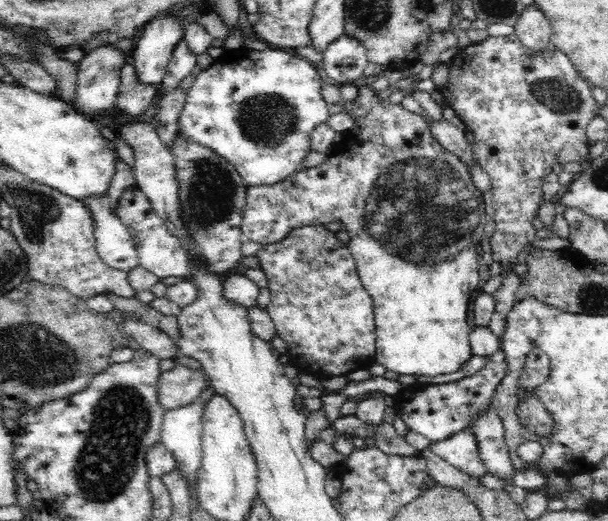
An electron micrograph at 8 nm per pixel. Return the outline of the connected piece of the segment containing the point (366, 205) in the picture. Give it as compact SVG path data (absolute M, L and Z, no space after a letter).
M370 80L358 82L358 98L352 102L343 102L343 112L349 113L355 119L357 135L359 139L349 142L348 146L336 148L329 153L328 158L317 165L317 167L303 168L296 171L283 181L273 185L248 186L246 198L244 199L242 230L243 238L248 241L255 241L262 246L274 244L281 241L292 229L306 225L319 225L330 221L340 221L341 227L349 232L349 246L351 254L355 258L357 271L363 287L371 294L375 306L376 326L376 353L374 359L387 371L400 375L447 375L459 371L474 354L470 345L471 325L467 321L469 315L469 303L473 297L473 291L477 289L480 281L481 259L477 255L477 246L480 245L483 233L483 226L479 226L479 203L483 192L480 192L471 180L469 166L459 156L447 151L432 135L429 130L429 119L422 112L411 112L401 104L391 104L389 100L379 100L378 94L370 88Z

